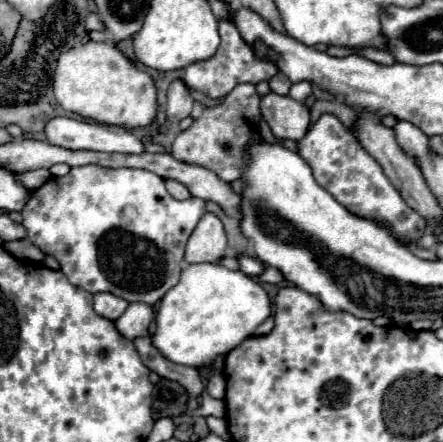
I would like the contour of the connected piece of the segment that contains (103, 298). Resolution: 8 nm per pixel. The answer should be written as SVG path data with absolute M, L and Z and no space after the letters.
M96 293L94 295L94 311L110 321L116 321L124 311L128 303L120 297L114 297L112 293Z

